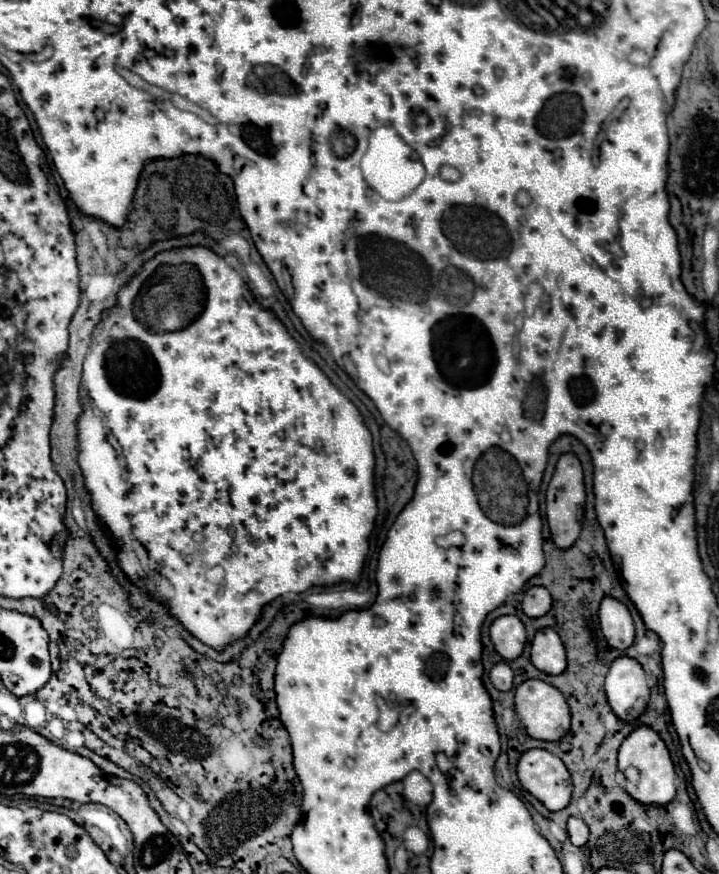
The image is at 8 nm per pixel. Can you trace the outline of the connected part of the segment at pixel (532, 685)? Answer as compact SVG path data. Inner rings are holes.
M527 679L515 691L515 709L523 719L527 733L535 739L543 741L559 741L571 727L571 713L569 705L559 689L541 681L541 679Z

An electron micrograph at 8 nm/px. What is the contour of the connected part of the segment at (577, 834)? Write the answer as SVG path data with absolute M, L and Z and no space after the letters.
M569 817L569 821L567 821L567 833L569 833L571 843L577 845L577 847L585 845L587 839L589 839L589 827L587 827L587 823L585 823L583 819L579 819L579 817Z

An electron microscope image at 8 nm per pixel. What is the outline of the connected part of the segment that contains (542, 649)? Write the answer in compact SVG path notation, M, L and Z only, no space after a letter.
M541 629L531 643L531 661L533 665L549 675L559 675L567 667L565 647L557 631Z

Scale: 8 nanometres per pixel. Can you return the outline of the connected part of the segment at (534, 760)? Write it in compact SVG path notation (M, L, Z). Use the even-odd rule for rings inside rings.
M529 749L517 763L517 775L521 785L549 811L561 811L569 805L573 783L565 763L557 755L545 749Z

